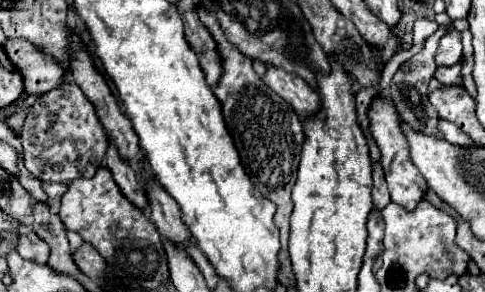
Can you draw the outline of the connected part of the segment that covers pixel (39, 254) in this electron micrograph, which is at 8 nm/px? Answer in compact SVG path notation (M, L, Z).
M26 231L18 237L18 245L16 245L16 251L20 257L28 259L28 261L34 261L38 265L44 265L48 261L48 255L50 255L50 249L48 245L32 231Z

